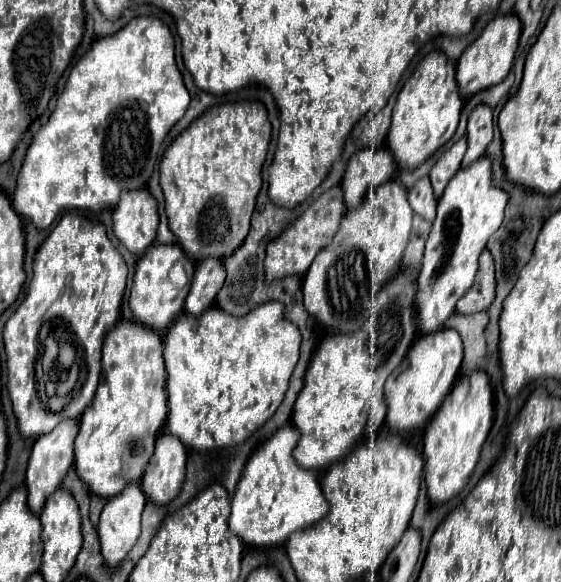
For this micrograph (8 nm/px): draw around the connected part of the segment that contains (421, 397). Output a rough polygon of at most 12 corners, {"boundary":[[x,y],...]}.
{"boundary":[[455,329],[421,335],[385,383],[385,423],[429,423],[459,377]]}

